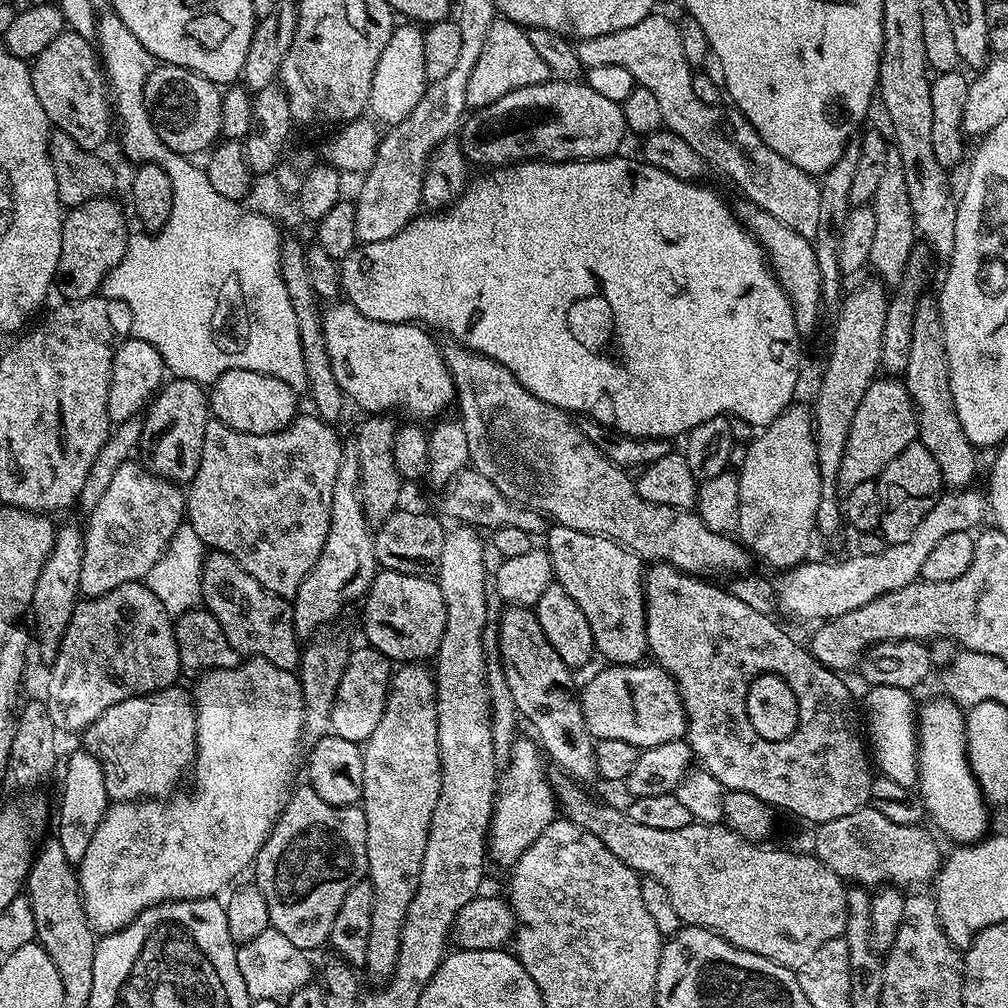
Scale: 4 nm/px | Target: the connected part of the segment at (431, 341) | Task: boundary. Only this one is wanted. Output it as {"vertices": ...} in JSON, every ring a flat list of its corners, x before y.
{"vertices":[[347,302,329,303,323,309,320,321,322,334,326,338,326,352,330,354,330,370,334,370,334,378,338,378,338,386,345,397,351,403,353,400,364,414,401,412,404,418,412,422,424,422,420,420,432,422,447,413,444,411,447,410,448,403,450,405,453,403,456,387,444,361,441,345,436,345,437,337,427,327,416,322,410,324,378,322,374,318,366,318,366,314,362,314,354,305]]}

